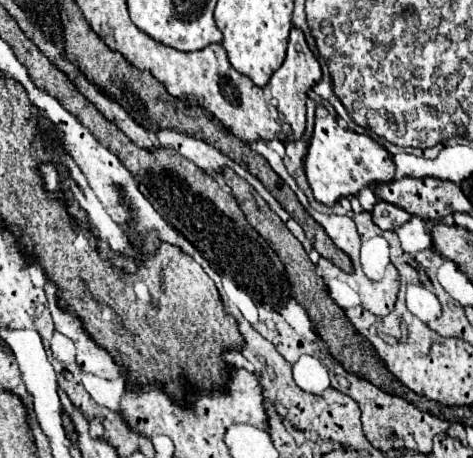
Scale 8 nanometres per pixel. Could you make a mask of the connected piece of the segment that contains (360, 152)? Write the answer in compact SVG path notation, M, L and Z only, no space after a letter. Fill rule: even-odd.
M324 107L316 109L316 125L314 135L306 155L306 177L314 191L316 201L334 207L342 197L358 195L366 187L376 187L380 183L388 183L394 179L396 165L392 155L368 135L360 135L348 131L338 125L336 117L332 117Z

